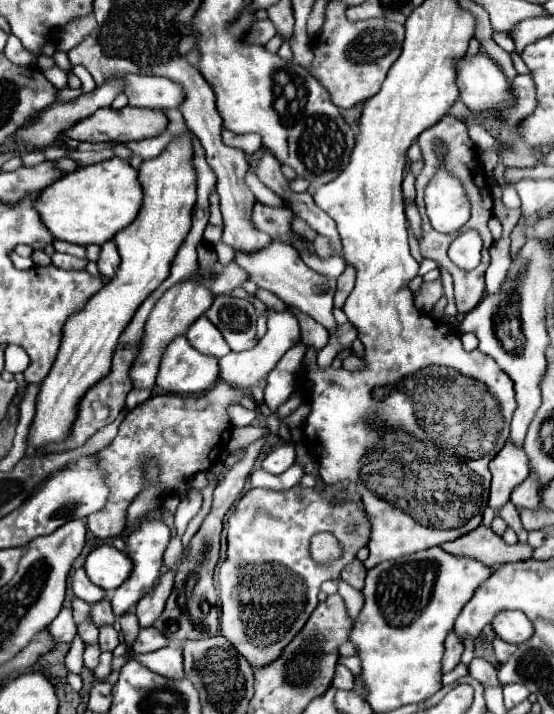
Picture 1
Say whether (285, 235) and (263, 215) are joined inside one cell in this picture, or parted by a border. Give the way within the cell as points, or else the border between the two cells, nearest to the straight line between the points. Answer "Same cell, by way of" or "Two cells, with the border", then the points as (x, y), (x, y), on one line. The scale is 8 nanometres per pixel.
Same cell, by way of (267, 227)

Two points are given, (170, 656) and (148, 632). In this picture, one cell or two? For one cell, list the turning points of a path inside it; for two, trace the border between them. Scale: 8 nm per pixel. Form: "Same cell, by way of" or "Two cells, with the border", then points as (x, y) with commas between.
Two cells, with the border (134, 654), (152, 653), (153, 651), (164, 649), (165, 647), (168, 647), (172, 644)

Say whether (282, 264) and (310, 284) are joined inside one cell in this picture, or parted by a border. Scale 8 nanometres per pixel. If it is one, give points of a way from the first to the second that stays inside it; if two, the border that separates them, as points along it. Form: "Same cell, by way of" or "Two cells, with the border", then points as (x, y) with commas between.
Same cell, by way of (292, 280)

